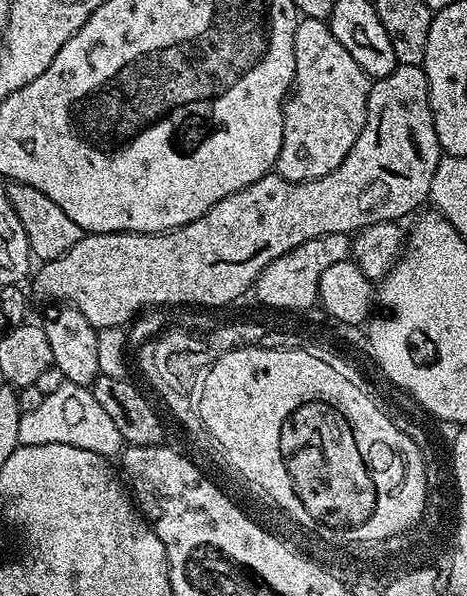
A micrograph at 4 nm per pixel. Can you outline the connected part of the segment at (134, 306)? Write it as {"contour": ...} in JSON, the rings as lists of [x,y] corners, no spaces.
{"contour":[[[399,65],[392,71],[392,75],[377,78],[371,84],[364,127],[360,131],[356,143],[352,143],[352,151],[348,151],[348,155],[344,155],[344,163],[340,163],[340,167],[336,167],[336,171],[328,171],[328,175],[320,175],[320,179],[312,179],[311,181],[289,181],[279,177],[277,172],[271,171],[266,176],[256,179],[256,183],[220,199],[209,211],[200,215],[200,219],[188,223],[183,229],[172,229],[168,233],[87,233],[79,239],[76,247],[72,247],[64,255],[60,255],[51,261],[43,261],[37,266],[37,269],[39,268],[38,274],[36,274],[37,269],[33,274],[33,277],[35,276],[34,289],[42,297],[55,297],[58,300],[55,302],[69,303],[73,308],[79,309],[84,315],[84,319],[88,319],[88,323],[92,323],[92,327],[97,330],[111,329],[117,325],[129,326],[129,321],[141,309],[146,309],[149,305],[230,305],[237,297],[244,296],[246,292],[249,294],[253,290],[255,281],[264,271],[264,267],[268,267],[268,263],[272,263],[272,259],[300,247],[300,243],[308,243],[308,239],[316,239],[320,235],[328,235],[329,233],[353,235],[359,229],[368,227],[372,223],[401,222],[402,217],[408,216],[409,213],[415,212],[414,214],[417,214],[423,208],[421,205],[425,206],[427,204],[432,179],[436,175],[436,167],[443,155],[440,139],[436,139],[436,127],[434,126],[434,116],[430,106],[426,70],[421,65]]]}

